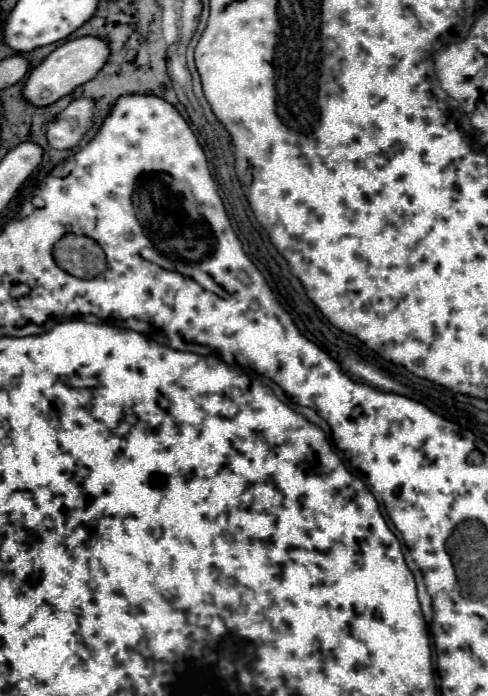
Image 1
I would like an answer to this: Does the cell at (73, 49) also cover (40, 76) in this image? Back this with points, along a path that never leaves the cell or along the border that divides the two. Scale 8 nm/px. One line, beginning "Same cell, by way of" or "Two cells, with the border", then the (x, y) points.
Same cell, by way of (57, 67)

